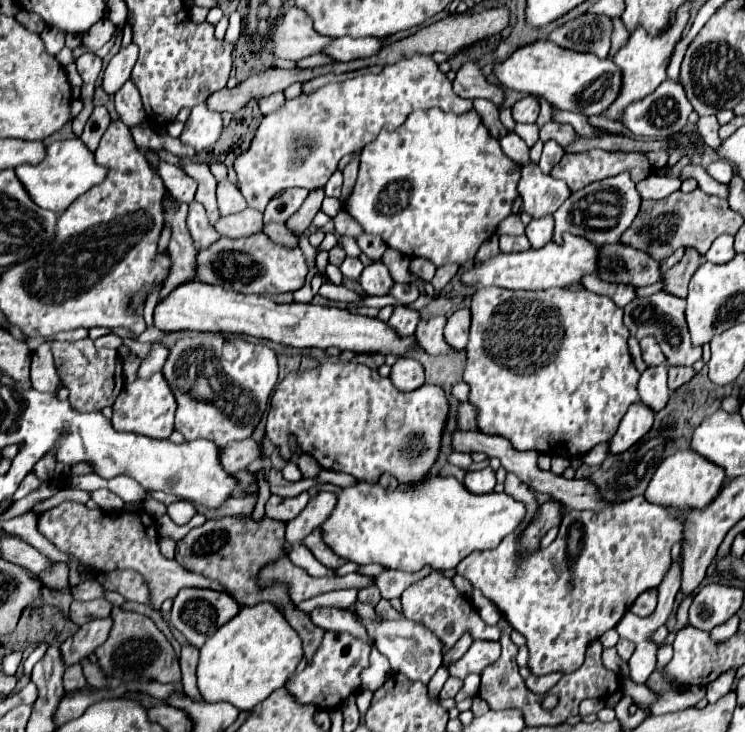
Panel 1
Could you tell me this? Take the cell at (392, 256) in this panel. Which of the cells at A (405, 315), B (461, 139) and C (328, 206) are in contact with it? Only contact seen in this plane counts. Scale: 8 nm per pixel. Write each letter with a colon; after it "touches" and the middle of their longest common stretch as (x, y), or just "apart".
A: apart
B: touches (399, 251)
C: apart

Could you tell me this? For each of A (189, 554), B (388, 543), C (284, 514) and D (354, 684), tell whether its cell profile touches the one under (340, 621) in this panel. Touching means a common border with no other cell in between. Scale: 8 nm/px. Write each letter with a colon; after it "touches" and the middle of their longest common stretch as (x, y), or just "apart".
A: touches (314, 624)
B: apart
C: apart
D: touches (349, 633)

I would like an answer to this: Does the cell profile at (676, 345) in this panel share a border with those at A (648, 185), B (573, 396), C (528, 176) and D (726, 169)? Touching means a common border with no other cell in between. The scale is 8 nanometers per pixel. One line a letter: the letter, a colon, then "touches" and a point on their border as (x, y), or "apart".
A: apart
B: touches (624, 322)
C: apart
D: apart

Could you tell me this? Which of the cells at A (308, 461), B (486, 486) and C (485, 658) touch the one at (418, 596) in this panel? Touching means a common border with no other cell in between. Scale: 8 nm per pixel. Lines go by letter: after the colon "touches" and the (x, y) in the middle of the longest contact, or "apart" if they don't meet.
A: apart
B: apart
C: touches (487, 640)

